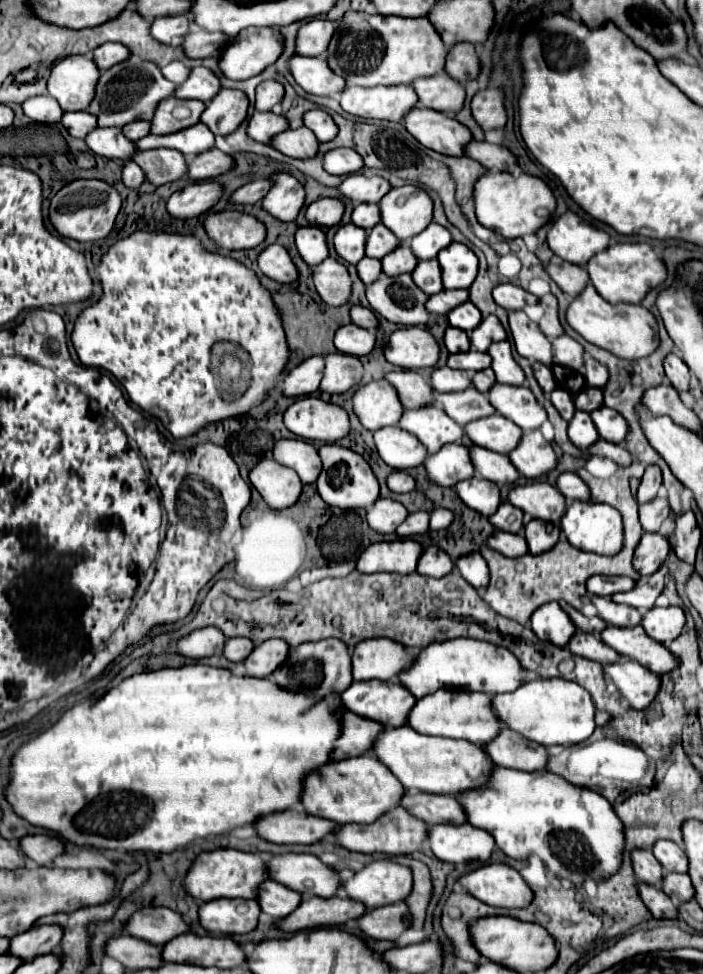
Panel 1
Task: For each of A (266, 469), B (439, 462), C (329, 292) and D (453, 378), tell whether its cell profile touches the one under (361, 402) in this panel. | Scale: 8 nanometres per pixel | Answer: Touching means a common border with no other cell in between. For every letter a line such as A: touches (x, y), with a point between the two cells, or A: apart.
A: apart
B: apart
C: apart
D: apart

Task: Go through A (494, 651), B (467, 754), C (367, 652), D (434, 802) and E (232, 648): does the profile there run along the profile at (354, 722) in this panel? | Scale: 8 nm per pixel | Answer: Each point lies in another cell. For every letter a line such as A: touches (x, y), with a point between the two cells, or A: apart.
A: apart
B: touches (374, 738)
C: apart
D: apart
E: apart

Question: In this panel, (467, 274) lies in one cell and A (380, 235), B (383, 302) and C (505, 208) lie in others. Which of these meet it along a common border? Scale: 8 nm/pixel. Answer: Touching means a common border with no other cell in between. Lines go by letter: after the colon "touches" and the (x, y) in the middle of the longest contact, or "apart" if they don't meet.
A: apart
B: apart
C: apart

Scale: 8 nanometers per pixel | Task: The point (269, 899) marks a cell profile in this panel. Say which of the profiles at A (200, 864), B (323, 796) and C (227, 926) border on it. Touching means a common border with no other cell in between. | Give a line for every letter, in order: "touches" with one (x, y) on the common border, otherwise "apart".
A: touches (258, 886)
B: apart
C: touches (258, 904)

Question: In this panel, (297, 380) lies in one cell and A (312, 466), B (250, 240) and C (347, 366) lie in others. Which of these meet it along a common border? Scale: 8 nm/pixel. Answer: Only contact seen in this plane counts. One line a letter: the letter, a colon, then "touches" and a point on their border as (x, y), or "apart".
A: apart
B: apart
C: touches (322, 372)

